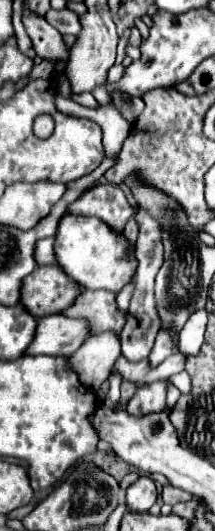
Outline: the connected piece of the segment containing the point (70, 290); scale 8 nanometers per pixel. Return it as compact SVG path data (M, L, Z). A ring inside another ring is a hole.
M38 266L22 284L22 304L36 318L64 312L64 308L72 306L76 296L80 296L84 288L76 284L66 272L54 266Z

